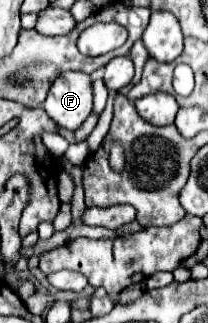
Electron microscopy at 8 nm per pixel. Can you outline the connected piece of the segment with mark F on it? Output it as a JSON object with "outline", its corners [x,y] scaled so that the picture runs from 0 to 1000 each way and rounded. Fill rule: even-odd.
{"outline":[[[303,223],[255,254],[207,341],[274,390],[370,402],[447,341],[438,235],[399,223]]]}

